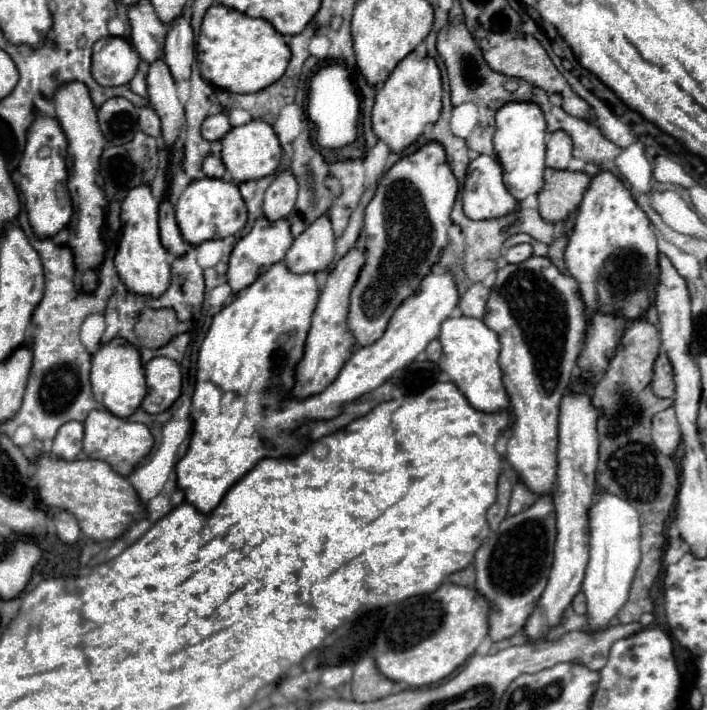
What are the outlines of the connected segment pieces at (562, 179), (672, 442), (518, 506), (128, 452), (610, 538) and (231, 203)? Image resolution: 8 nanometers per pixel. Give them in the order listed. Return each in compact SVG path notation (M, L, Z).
M546 168L544 188L538 194L542 218L548 222L564 220L570 212L578 208L588 184L590 176L586 172Z
M672 408L660 412L660 414L656 414L656 418L652 418L652 440L664 456L676 454L682 434L680 434L680 426L678 426L678 420L676 420L676 414Z
M516 482L514 484L514 490L512 490L512 498L510 498L510 508L508 508L508 514L518 514L522 510L526 510L528 506L532 506L532 502L536 500L536 494L522 482Z
M92 410L84 420L84 452L88 458L108 462L120 476L130 476L130 472L150 454L154 446L154 436L150 434L146 424L130 422L126 418L118 418L108 410Z
M600 492L596 504L590 508L590 562L586 568L586 578L582 582L582 592L586 594L586 606L592 630L606 628L608 622L628 600L628 590L634 580L636 568L640 564L640 520L638 510L626 500Z
M218 178L194 180L176 200L176 222L180 226L180 232L184 234L184 240L190 242L192 246L204 240L226 238L236 234L246 226L246 218L248 218L248 210L234 182L226 182Z

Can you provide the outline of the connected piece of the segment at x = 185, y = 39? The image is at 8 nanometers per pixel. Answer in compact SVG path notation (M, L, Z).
M184 12L178 16L166 34L164 44L164 62L172 70L176 80L190 78L190 66L194 62L194 32L190 26L190 14Z

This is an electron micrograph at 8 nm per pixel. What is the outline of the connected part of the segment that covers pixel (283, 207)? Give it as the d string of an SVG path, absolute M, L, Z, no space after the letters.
M284 170L276 176L276 180L268 186L266 196L264 196L264 216L268 220L276 218L286 218L294 204L296 204L296 194L298 194L298 180L290 170Z

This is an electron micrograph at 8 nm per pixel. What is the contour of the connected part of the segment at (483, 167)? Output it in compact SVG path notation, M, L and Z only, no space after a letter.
M484 154L468 166L462 202L464 214L472 220L502 218L518 208L518 200L502 184L500 162Z

